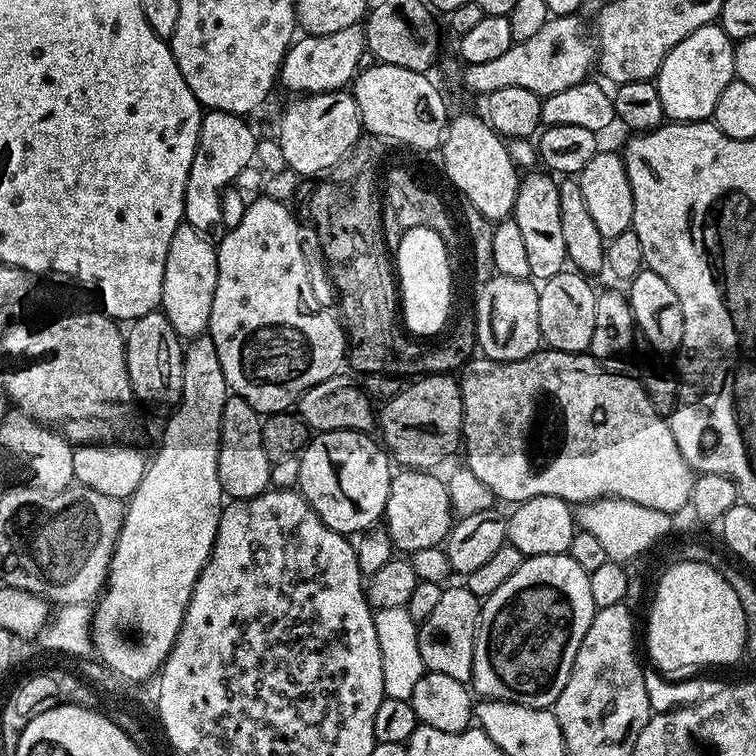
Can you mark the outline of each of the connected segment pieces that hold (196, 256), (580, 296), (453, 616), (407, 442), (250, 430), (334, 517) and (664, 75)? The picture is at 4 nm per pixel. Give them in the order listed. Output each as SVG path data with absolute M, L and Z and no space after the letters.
M181 223L170 238L170 250L166 250L166 270L162 274L162 298L160 308L164 317L174 326L181 338L202 336L210 322L210 306L214 306L214 286L218 286L217 245L207 240L194 226Z
M565 270L554 274L554 278L543 281L538 288L538 330L540 339L545 345L554 350L563 352L588 352L592 347L594 338L594 317L596 311L597 289L592 289L592 284L587 275L575 270Z
M467 586L452 587L444 588L442 599L434 605L430 618L419 621L416 629L418 654L422 654L422 662L427 671L446 674L458 682L468 684L474 670L474 646L480 625L482 600Z
M455 375L421 376L405 383L394 398L383 401L378 428L383 447L404 468L432 470L447 456L457 455L464 435L460 380Z
M229 395L222 410L220 423L220 449L218 450L218 482L225 497L232 500L249 500L268 491L272 479L270 470L272 461L262 446L261 413L250 406L242 397Z
M322 432L313 435L303 451L299 453L300 482L298 491L306 503L318 514L318 518L322 518L322 522L335 532L345 534L366 532L384 515L394 468L390 463L389 453L375 439L372 441L370 437L371 435L363 432Z
M713 22L694 30L662 62L660 72L654 78L658 98L662 98L662 110L672 122L708 120L718 106L718 97L736 74L734 41L721 30L719 23Z

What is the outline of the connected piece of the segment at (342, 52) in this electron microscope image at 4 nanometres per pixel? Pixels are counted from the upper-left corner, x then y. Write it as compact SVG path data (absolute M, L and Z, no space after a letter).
M360 24L346 26L346 30L338 30L335 34L301 35L284 56L278 77L279 87L296 92L292 94L339 92L347 89L361 69L360 56L364 51L364 29Z

